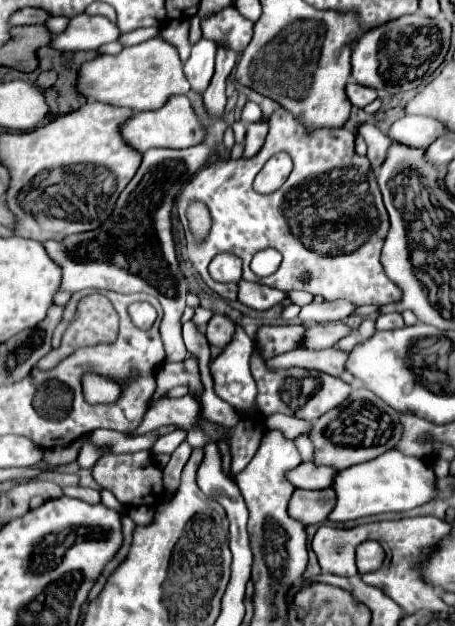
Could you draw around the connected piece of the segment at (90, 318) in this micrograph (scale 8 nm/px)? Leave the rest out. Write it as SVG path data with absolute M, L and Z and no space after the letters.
M91 294L87 298L83 298L79 302L77 308L77 318L73 324L69 324L65 336L63 336L63 344L57 350L51 350L47 356L43 356L33 370L51 370L55 368L63 358L67 358L69 354L73 354L77 348L81 346L97 346L97 344L113 344L117 340L117 330L119 330L119 316L113 308L113 304L109 302L109 298L105 298L103 294Z

